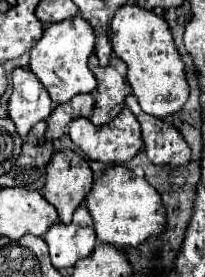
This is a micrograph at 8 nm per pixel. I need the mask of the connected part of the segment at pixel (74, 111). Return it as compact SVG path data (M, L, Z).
M76 95L76 97L72 97L72 101L68 101L64 105L58 105L48 119L50 135L46 131L46 139L56 139L56 133L60 135L62 129L56 127L56 125L60 125L62 119L70 121L70 119L78 119L78 117L90 117L92 107L94 107L94 97L92 95Z

